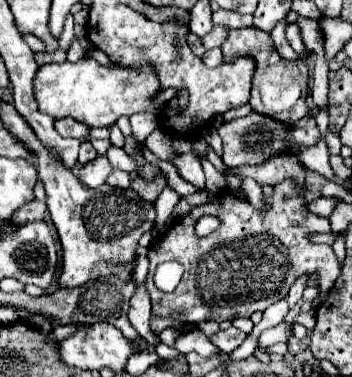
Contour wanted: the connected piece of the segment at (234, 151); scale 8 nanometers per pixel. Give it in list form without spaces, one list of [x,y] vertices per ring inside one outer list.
[[[255,111],[243,119],[233,119],[233,121],[223,123],[217,129],[217,133],[223,139],[223,157],[221,159],[227,167],[259,165],[265,159],[269,159],[281,151],[287,151],[287,149],[291,149],[293,153],[299,155],[299,145],[315,145],[319,141],[319,129],[317,129],[315,121],[309,117],[303,117],[293,129],[289,129],[289,127],[285,127],[285,123],[273,121]]]

